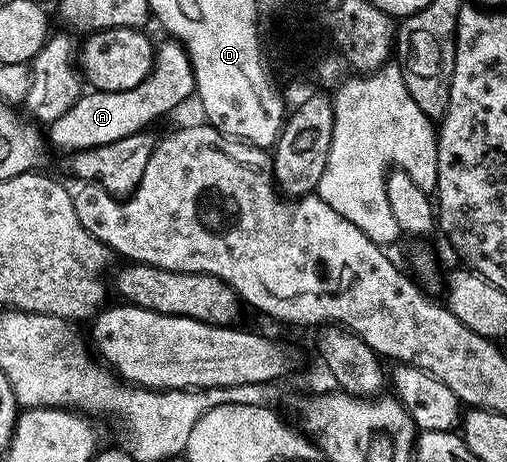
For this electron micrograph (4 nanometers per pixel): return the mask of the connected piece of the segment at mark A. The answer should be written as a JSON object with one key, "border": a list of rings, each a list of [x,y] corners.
{"border":[[[165,39],[162,45],[156,46],[153,70],[149,72],[147,79],[143,79],[143,83],[139,83],[139,87],[114,93],[86,92],[66,113],[59,115],[59,119],[48,126],[48,144],[52,148],[54,145],[55,148],[62,149],[65,155],[72,155],[84,149],[115,143],[115,139],[127,139],[127,135],[148,130],[152,121],[169,115],[173,107],[194,93],[193,68],[185,54],[185,48],[178,41]]]}

